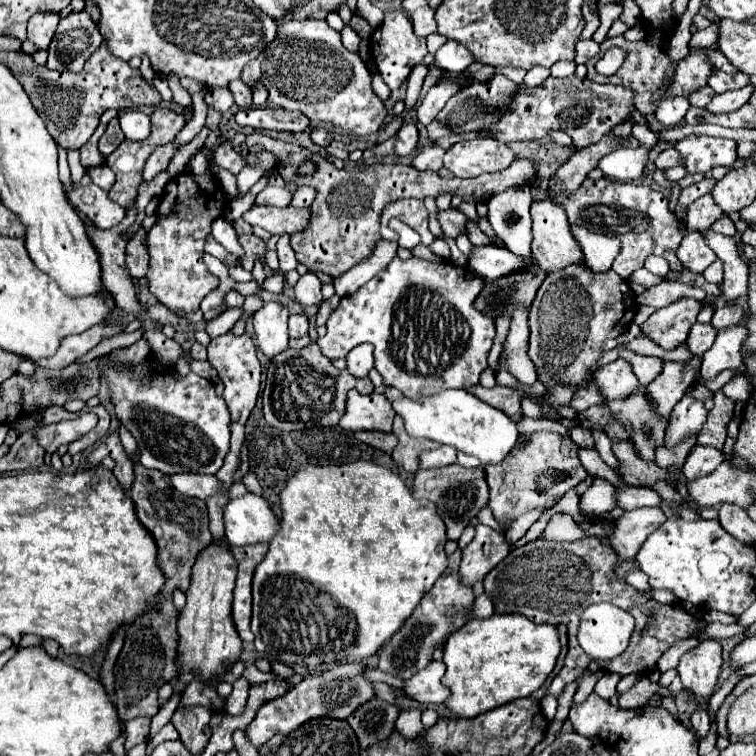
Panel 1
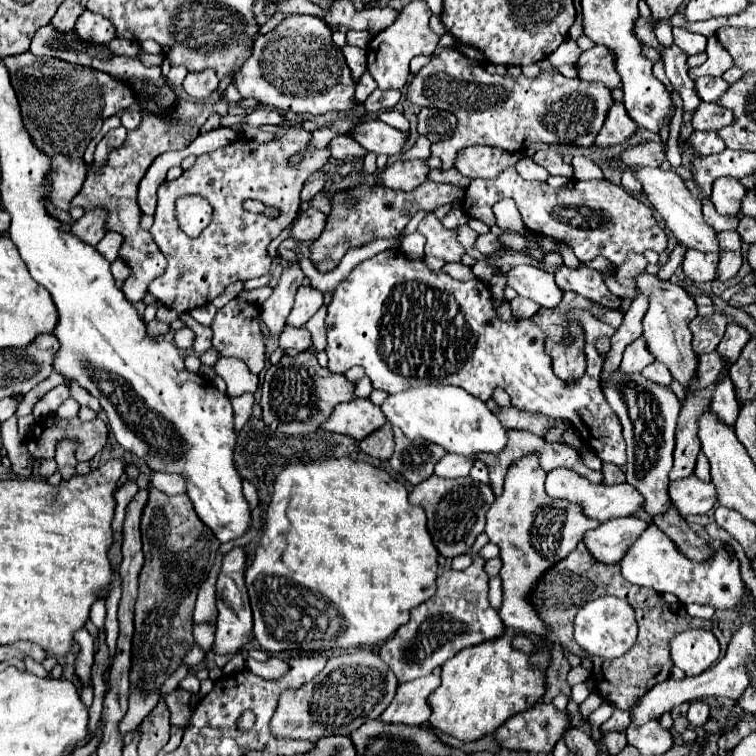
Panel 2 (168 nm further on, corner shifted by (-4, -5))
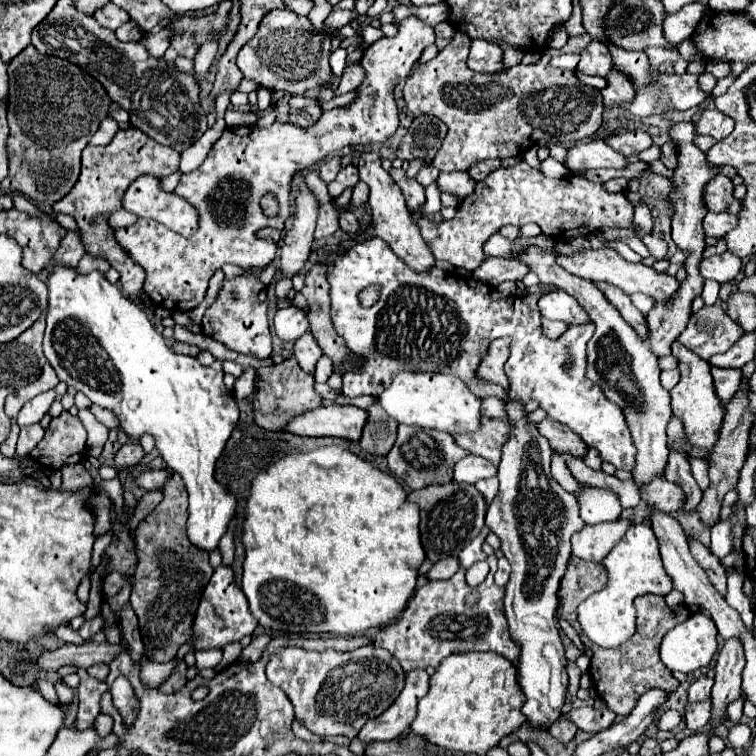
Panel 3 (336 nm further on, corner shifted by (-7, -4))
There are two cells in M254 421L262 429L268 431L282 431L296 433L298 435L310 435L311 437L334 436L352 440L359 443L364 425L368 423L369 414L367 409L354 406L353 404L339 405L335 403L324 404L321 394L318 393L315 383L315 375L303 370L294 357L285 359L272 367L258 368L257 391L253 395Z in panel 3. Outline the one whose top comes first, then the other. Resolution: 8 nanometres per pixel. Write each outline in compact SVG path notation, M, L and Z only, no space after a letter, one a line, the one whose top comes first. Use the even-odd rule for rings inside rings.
M294 357L285 359L272 367L258 368L257 391L253 395L254 421L262 429L268 431L282 431L294 417L308 413L323 406L323 399L318 393L315 375L303 370Z
M329 403L301 414L300 417L294 417L285 429L298 435L334 436L359 443L368 417L367 409L353 404Z

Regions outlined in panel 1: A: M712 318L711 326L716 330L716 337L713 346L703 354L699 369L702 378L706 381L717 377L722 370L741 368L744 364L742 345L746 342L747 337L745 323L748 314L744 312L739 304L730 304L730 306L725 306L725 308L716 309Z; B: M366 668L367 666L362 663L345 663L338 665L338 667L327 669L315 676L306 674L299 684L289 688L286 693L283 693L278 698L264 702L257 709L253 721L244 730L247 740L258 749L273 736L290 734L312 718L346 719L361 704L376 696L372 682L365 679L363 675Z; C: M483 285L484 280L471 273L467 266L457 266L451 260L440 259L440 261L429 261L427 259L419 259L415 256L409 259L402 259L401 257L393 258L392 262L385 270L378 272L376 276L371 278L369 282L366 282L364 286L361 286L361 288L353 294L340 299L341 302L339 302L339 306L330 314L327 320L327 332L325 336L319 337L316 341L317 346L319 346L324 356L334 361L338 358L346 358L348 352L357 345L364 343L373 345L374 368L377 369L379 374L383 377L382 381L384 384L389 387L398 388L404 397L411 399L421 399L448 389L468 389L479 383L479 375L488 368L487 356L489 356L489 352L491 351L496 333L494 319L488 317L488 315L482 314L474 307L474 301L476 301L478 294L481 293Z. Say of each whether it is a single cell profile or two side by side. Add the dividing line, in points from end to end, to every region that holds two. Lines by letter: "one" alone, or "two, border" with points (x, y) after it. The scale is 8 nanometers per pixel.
A: two, border (744, 324), (742, 322), (729, 326), (716, 333)
B: one
C: one

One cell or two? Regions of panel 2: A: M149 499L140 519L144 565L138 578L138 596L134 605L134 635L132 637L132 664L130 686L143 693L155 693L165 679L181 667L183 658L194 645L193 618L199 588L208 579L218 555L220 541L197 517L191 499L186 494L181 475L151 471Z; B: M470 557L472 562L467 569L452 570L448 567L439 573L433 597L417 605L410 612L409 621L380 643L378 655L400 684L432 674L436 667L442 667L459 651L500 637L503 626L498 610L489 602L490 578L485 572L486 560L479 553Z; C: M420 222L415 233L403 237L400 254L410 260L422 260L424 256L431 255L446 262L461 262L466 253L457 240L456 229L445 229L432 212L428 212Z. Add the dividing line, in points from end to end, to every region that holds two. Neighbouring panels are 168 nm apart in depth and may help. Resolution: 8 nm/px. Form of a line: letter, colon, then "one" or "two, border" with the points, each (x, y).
A: two, border (150, 487), (156, 487), (169, 495), (185, 494)
B: one
C: two, border (417, 230), (425, 240), (423, 245), (424, 255)

